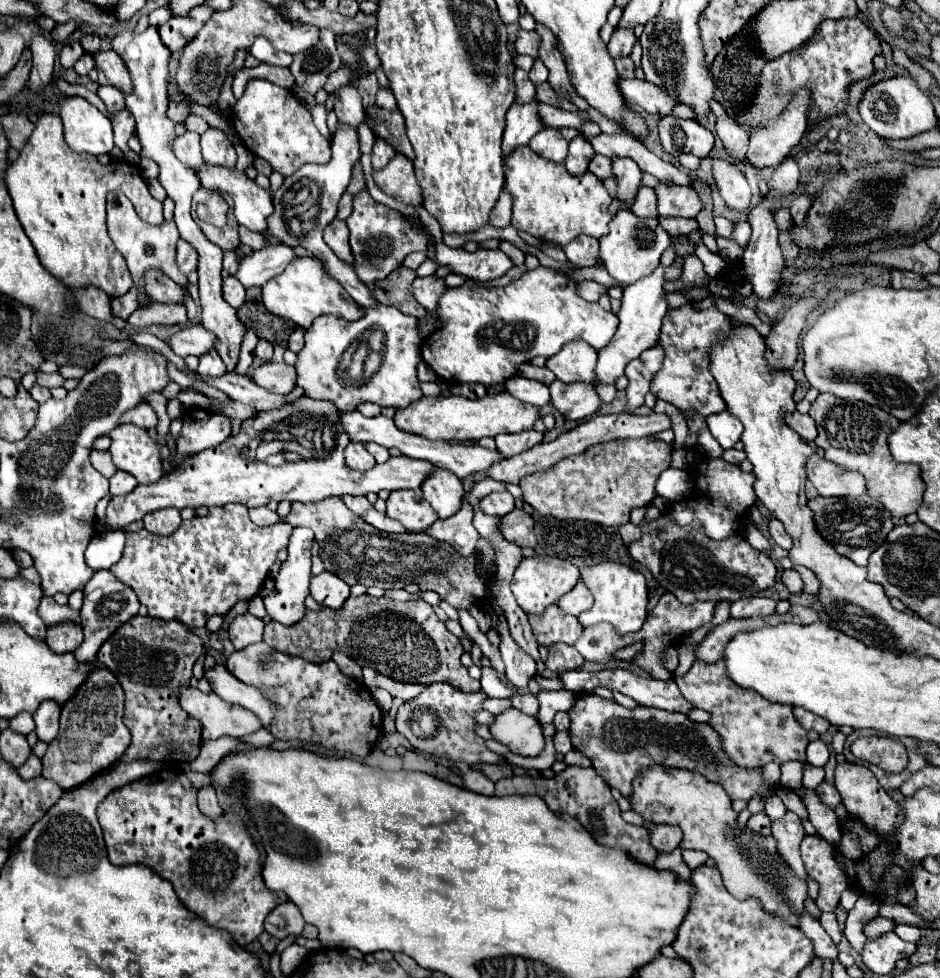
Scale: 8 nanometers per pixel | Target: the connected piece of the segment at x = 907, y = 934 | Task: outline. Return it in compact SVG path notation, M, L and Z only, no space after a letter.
M899 924L895 927L894 932L904 941L916 943L921 936L921 930L906 924Z

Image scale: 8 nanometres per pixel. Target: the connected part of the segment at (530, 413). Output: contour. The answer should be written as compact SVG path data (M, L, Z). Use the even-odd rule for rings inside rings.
M508 392L486 396L480 400L468 400L464 396L422 396L420 400L396 410L394 424L404 432L424 436L428 440L480 440L484 436L498 436L502 432L520 432L532 428L534 420L540 418L538 408L524 404L510 396Z

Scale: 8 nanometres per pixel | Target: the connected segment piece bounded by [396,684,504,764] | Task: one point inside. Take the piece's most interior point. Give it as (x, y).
(454, 739)

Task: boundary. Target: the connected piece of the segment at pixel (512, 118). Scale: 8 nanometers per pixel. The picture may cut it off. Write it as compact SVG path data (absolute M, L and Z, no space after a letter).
M532 100L530 104L512 104L506 118L506 128L504 128L504 138L502 138L502 154L508 156L514 152L518 146L526 146L530 138L544 128L536 114L538 102Z

